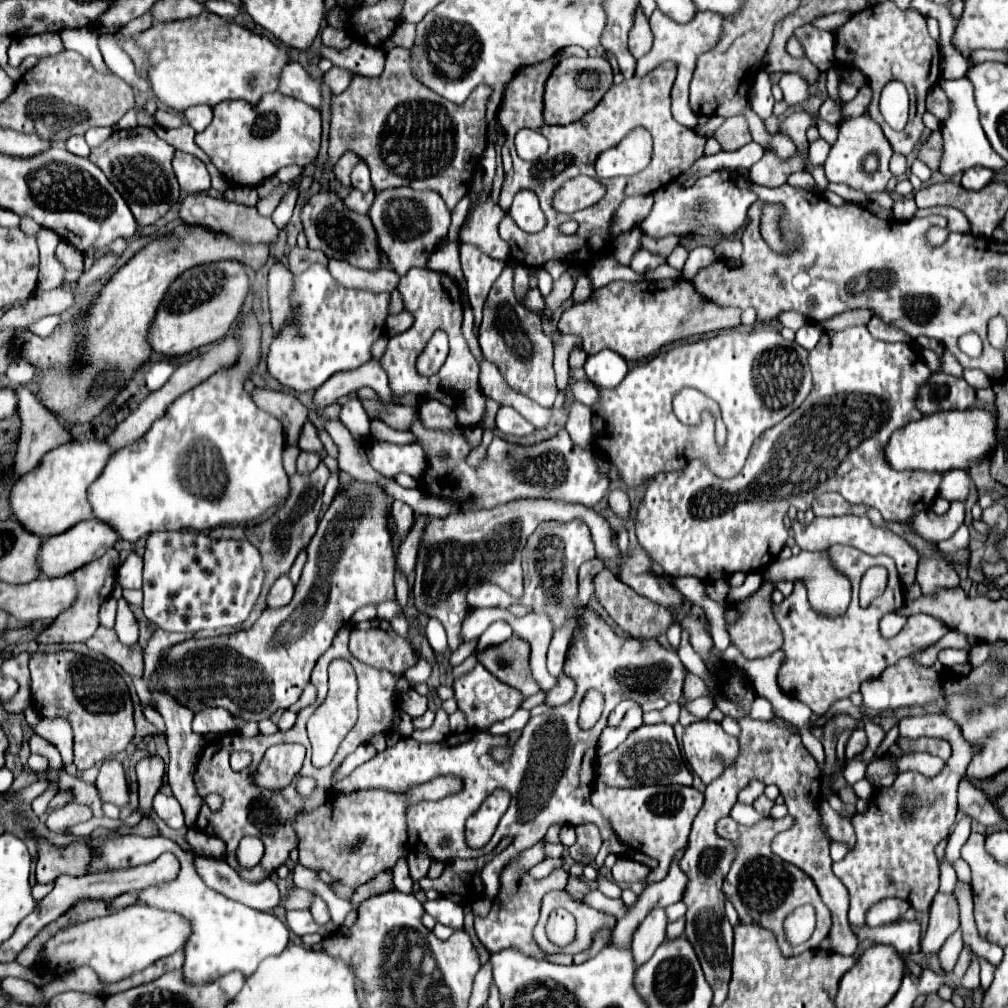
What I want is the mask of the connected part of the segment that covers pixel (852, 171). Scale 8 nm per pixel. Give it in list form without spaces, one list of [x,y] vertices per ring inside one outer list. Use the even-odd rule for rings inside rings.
[[[868,114],[842,120],[838,124],[838,138],[826,158],[826,178],[830,182],[842,182],[850,188],[862,190],[862,192],[882,192],[892,178],[892,172],[888,168],[892,158],[890,142],[886,140],[880,124],[876,124]]]

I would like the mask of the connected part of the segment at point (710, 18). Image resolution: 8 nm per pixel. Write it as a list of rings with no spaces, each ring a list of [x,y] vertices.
[[[654,10],[652,16],[650,16],[650,28],[652,28],[652,34],[654,34],[654,44],[652,44],[652,50],[646,56],[638,58],[635,75],[644,76],[652,68],[656,68],[660,62],[674,60],[678,64],[678,76],[676,76],[676,82],[672,86],[672,116],[674,116],[676,122],[680,122],[680,124],[684,124],[688,128],[696,128],[696,124],[698,124],[698,116],[692,112],[690,102],[688,102],[690,78],[694,74],[698,56],[704,54],[704,52],[710,52],[716,46],[716,40],[720,40],[722,22],[724,22],[724,18],[720,14],[716,14],[716,12],[698,12],[688,24],[672,22],[660,10]]]

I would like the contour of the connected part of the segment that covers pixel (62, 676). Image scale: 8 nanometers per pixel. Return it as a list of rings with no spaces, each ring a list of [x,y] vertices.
[[[60,650],[54,654],[36,652],[30,658],[30,674],[32,674],[32,700],[34,708],[40,710],[42,716],[66,716],[74,728],[74,764],[78,770],[92,768],[98,762],[114,758],[118,752],[126,750],[126,746],[134,738],[134,718],[132,718],[132,700],[128,694],[128,686],[124,678],[116,672],[114,664],[100,662],[72,650]]]

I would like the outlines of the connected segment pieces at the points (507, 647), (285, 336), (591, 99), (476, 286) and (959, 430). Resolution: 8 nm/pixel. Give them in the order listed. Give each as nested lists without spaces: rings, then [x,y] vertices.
[[[518,636],[502,644],[476,652],[478,662],[504,684],[520,690],[524,696],[540,692],[538,682],[530,674],[530,644]]]
[[[312,264],[306,272],[294,276],[292,316],[274,332],[266,356],[270,376],[296,392],[304,392],[320,388],[334,372],[366,364],[372,360],[372,344],[384,334],[388,314],[388,292],[374,294],[370,290],[346,288],[332,278],[324,264]]]
[[[564,58],[552,70],[544,88],[544,122],[566,126],[590,112],[612,84],[612,68],[606,58]]]
[[[460,244],[460,260],[468,288],[468,300],[474,310],[474,328],[482,320],[482,306],[490,292],[490,286],[496,282],[504,270],[502,260],[492,260],[470,244]]]
[[[950,410],[924,416],[896,430],[886,446],[886,458],[896,470],[930,470],[948,472],[954,468],[968,470],[980,464],[996,448],[996,412],[974,410]]]

